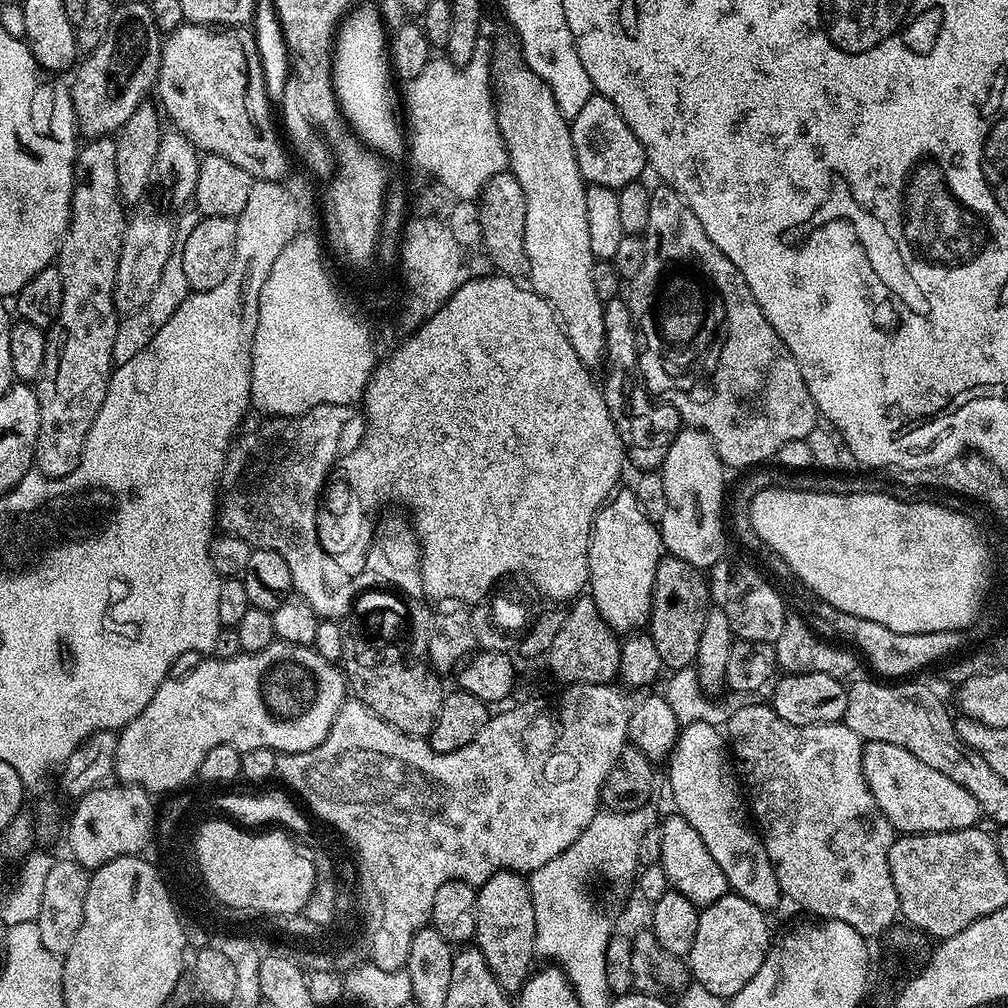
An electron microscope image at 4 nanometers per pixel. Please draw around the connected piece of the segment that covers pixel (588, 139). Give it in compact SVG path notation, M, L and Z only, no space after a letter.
M594 94L579 110L570 124L574 154L578 158L578 170L588 184L619 189L641 179L648 168L648 160L642 150L642 142L634 138L634 130L626 126L622 114L606 97Z

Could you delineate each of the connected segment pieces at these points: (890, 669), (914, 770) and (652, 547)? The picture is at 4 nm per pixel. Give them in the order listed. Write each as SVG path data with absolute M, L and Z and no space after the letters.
M832 614L828 624L840 636L845 636L847 643L861 657L868 659L875 675L887 678L892 682L900 682L912 678L915 672L923 668L932 668L951 661L957 654L963 653L965 633L961 630L934 630L926 634L900 634L898 630L890 630L890 626L882 626L882 622L870 622L866 618Z
M867 741L862 770L874 802L897 833L949 832L975 828L981 823L982 813L970 790L962 790L958 782L946 778L946 774L938 774L938 770L926 766L926 762L918 762L918 758L914 758L910 750L902 750L902 746Z
M617 491L604 501L588 539L588 582L598 614L617 634L643 629L652 613L652 587L662 555L659 527L641 508L635 491Z

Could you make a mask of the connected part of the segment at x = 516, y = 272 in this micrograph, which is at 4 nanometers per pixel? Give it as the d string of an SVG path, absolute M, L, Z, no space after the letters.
M511 170L494 174L484 184L478 195L478 215L480 217L480 242L484 245L484 253L497 273L509 278L524 278L528 274L526 258L526 198L522 194L522 186L518 186L518 178L514 178Z

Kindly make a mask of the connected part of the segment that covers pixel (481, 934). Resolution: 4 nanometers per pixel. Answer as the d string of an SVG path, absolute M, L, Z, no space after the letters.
M495 872L476 888L474 944L480 949L482 958L486 958L486 966L490 966L490 974L494 974L498 986L506 993L519 993L533 971L532 956L537 955L534 902L527 879L521 873Z

